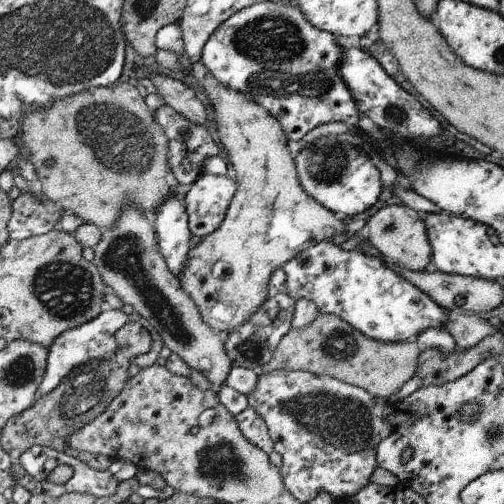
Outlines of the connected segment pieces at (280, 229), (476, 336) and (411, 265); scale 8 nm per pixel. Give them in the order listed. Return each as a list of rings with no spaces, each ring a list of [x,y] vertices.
[[[196,62],[194,68],[189,67],[188,71],[196,80],[202,80],[202,86],[208,92],[206,96],[213,108],[220,142],[228,151],[238,186],[222,224],[195,248],[190,249],[186,268],[182,274],[178,274],[177,279],[198,307],[206,325],[220,332],[232,332],[236,326],[250,320],[250,316],[265,303],[268,298],[268,282],[275,270],[282,269],[288,260],[298,256],[305,248],[328,241],[337,234],[346,234],[346,229],[341,217],[324,208],[302,188],[282,124],[260,104],[218,83],[202,62]]]
[[[444,309],[444,314],[446,314],[446,320],[442,328],[454,337],[455,346],[460,350],[474,350],[474,346],[480,340],[497,332],[497,329],[486,319],[476,314],[468,315],[460,310],[450,309]]]
[[[395,200],[394,205],[384,206],[365,224],[366,239],[382,254],[386,264],[396,264],[404,270],[425,270],[432,258],[432,247],[426,236],[426,224],[422,212],[410,209]]]

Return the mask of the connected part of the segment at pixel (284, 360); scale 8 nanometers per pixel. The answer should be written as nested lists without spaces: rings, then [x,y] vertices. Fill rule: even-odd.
[[[319,313],[318,318],[306,328],[291,328],[278,343],[270,362],[264,364],[259,372],[266,374],[272,370],[310,371],[318,376],[330,376],[363,388],[373,397],[387,400],[415,375],[420,353],[415,340],[378,342],[364,336],[335,314]]]

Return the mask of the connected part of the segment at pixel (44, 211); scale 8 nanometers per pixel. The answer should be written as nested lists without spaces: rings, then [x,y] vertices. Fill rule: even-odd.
[[[39,191],[21,192],[11,203],[9,238],[24,240],[32,235],[47,233],[57,226],[60,214],[64,214],[64,210]]]

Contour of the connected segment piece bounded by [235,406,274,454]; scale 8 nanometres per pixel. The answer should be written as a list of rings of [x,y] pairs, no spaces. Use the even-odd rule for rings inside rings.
[[[249,406],[236,415],[235,419],[240,427],[240,432],[249,443],[258,446],[266,454],[274,452],[274,443],[270,438],[269,428],[266,428],[266,422],[262,420],[262,416],[258,416],[256,410]]]

